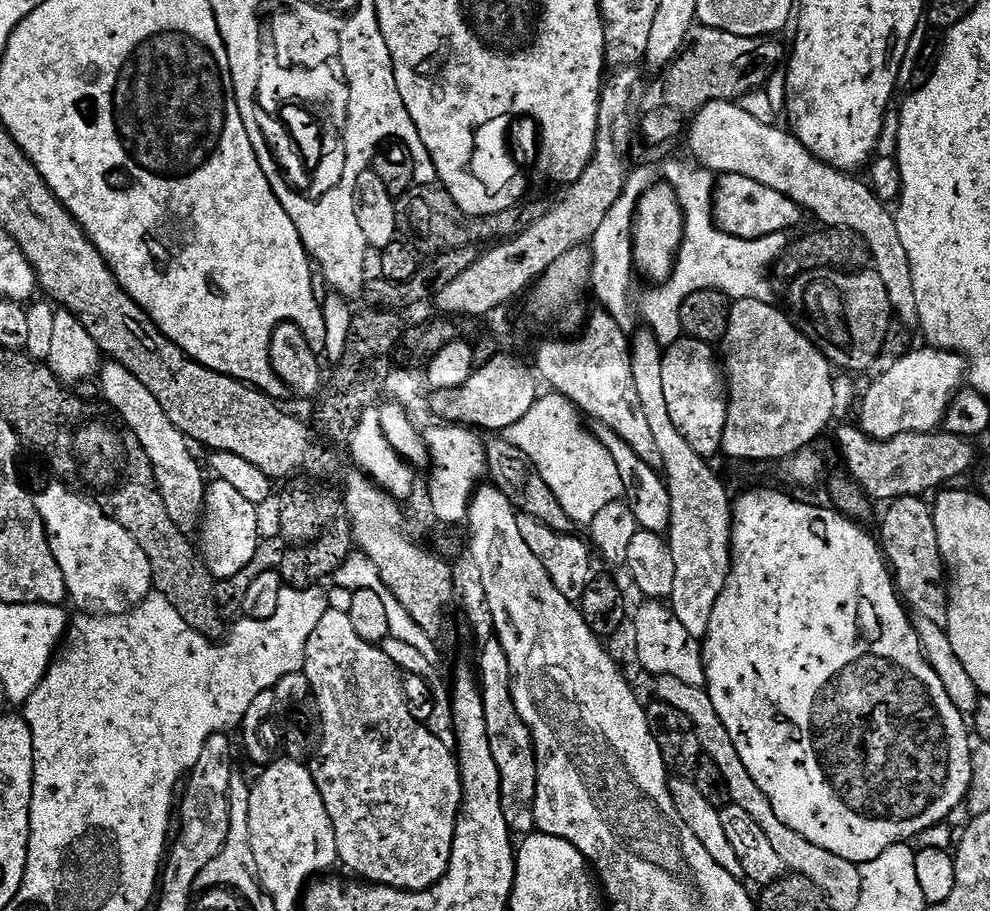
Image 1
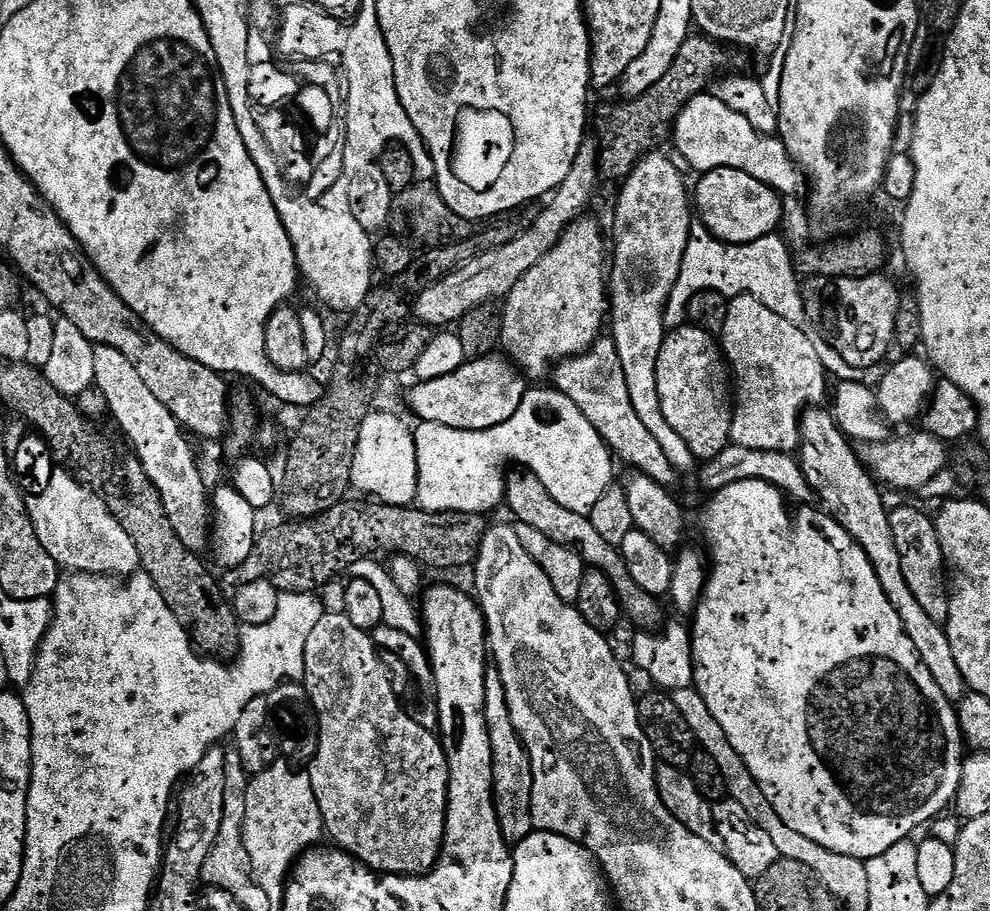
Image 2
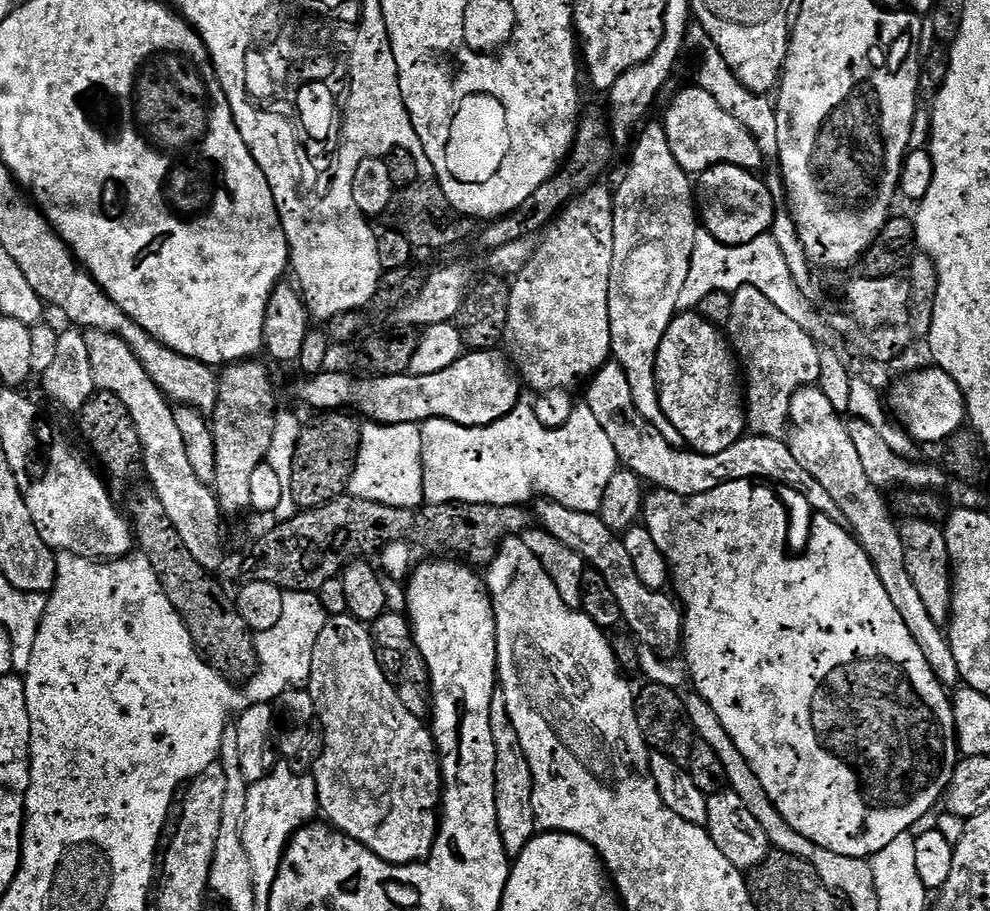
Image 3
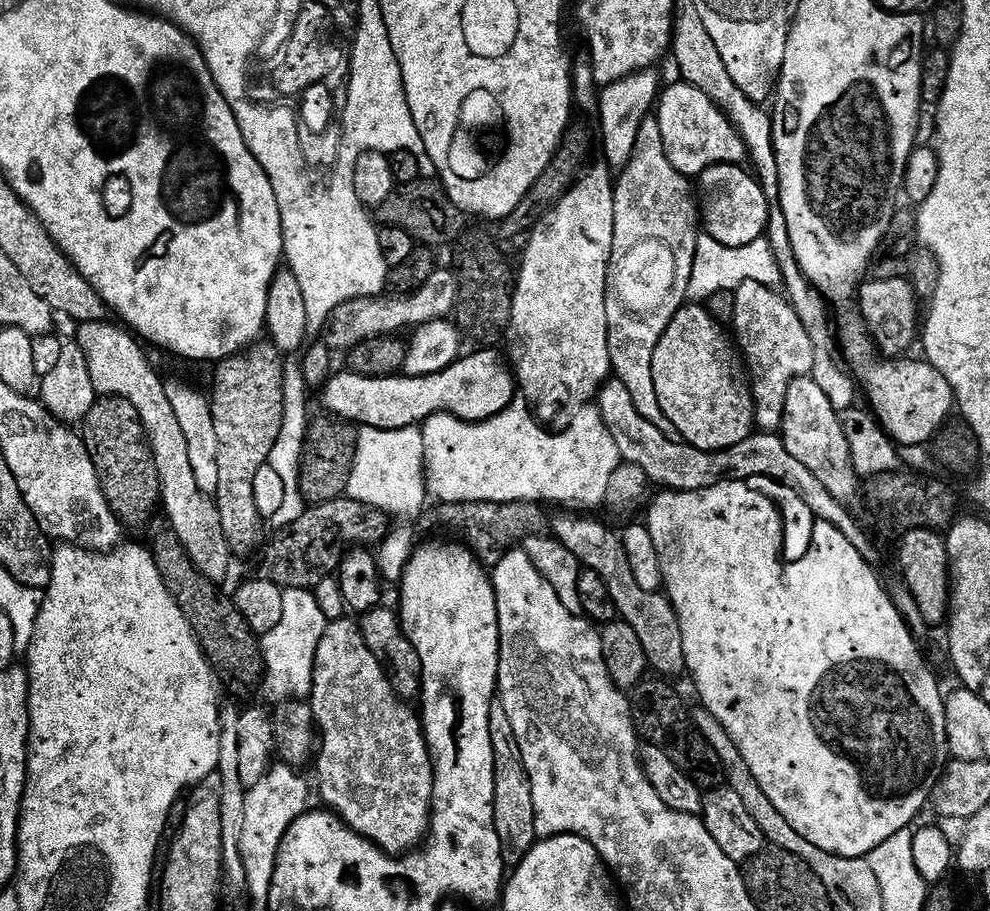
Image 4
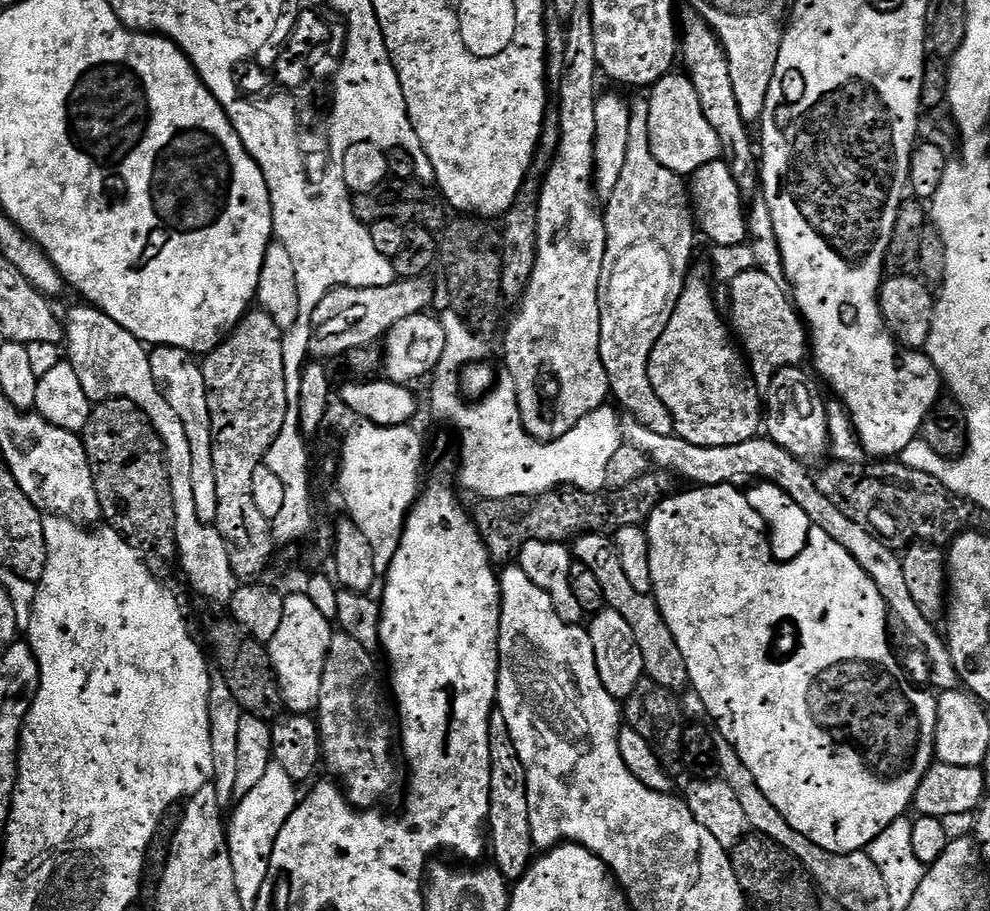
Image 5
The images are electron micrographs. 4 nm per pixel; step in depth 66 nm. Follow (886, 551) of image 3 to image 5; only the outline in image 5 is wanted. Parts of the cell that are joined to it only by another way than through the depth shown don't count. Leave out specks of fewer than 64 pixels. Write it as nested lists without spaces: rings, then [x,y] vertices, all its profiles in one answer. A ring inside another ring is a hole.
[[[800,366],[783,368],[766,388],[766,436],[798,460],[823,461],[830,452],[826,397]]]

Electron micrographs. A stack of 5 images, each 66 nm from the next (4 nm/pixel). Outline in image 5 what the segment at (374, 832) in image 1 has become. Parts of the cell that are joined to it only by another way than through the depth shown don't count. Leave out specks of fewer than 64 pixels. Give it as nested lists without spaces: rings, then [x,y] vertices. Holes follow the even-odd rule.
[[[337,631],[330,642],[320,701],[315,710],[320,725],[323,763],[337,776],[333,777],[349,804],[357,810],[372,810],[380,806],[400,784],[400,768],[392,753],[392,740],[394,744],[398,728],[394,723],[393,709],[390,704],[388,709],[384,701],[380,672],[376,669],[374,657],[350,634]]]

